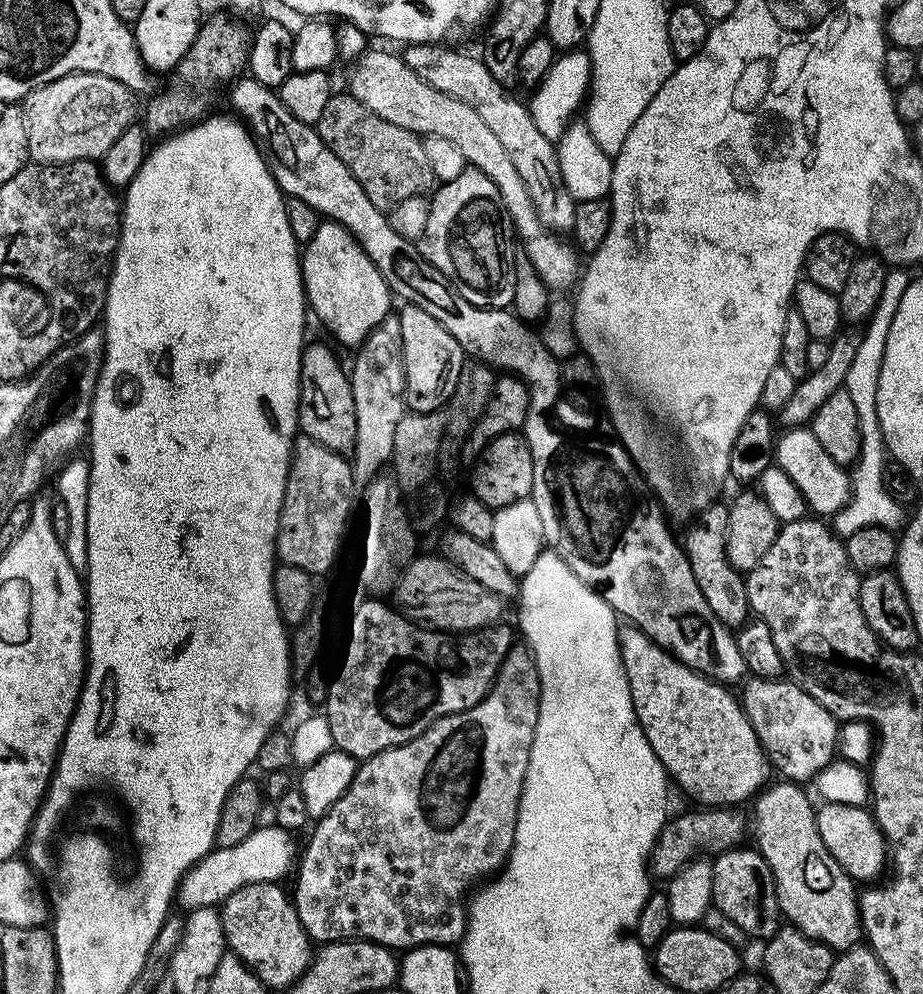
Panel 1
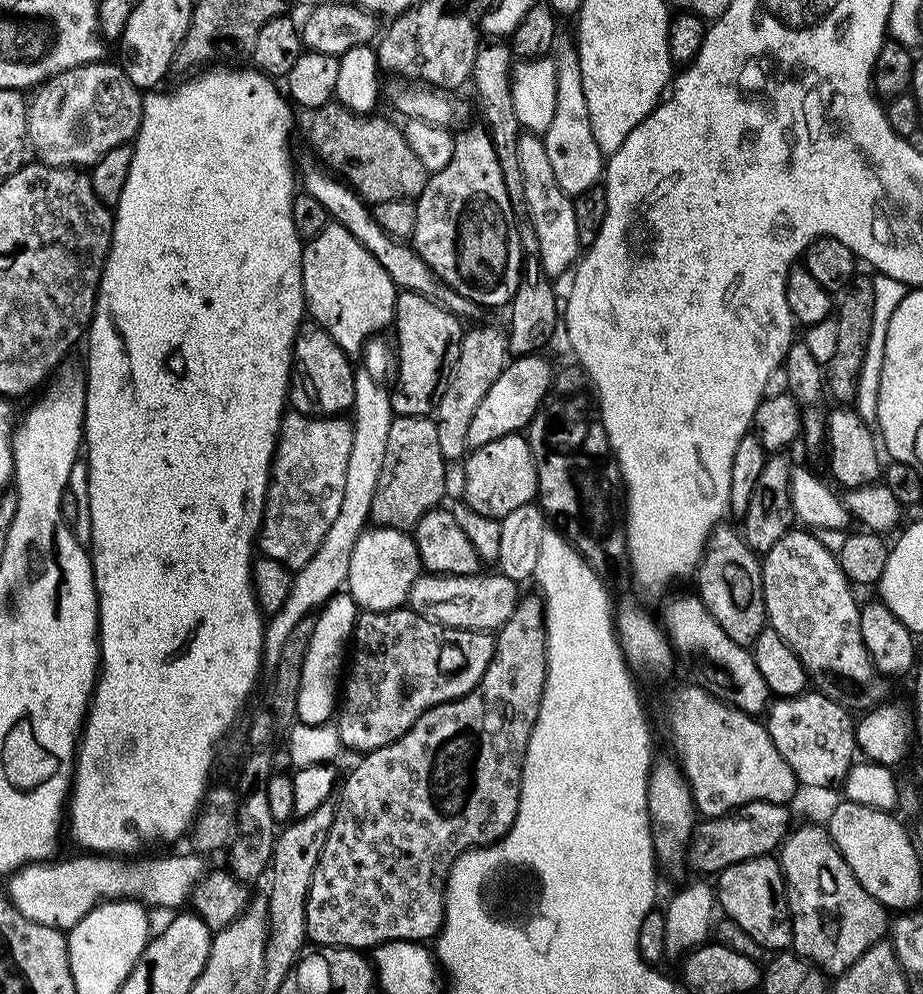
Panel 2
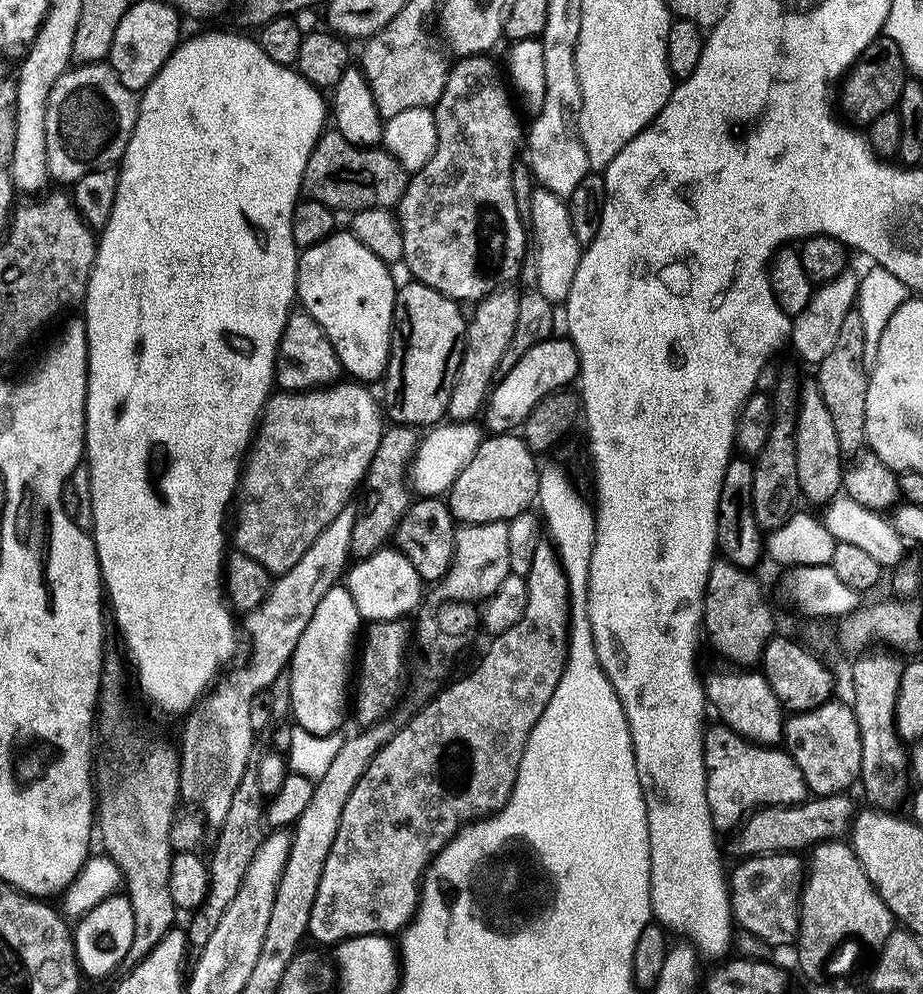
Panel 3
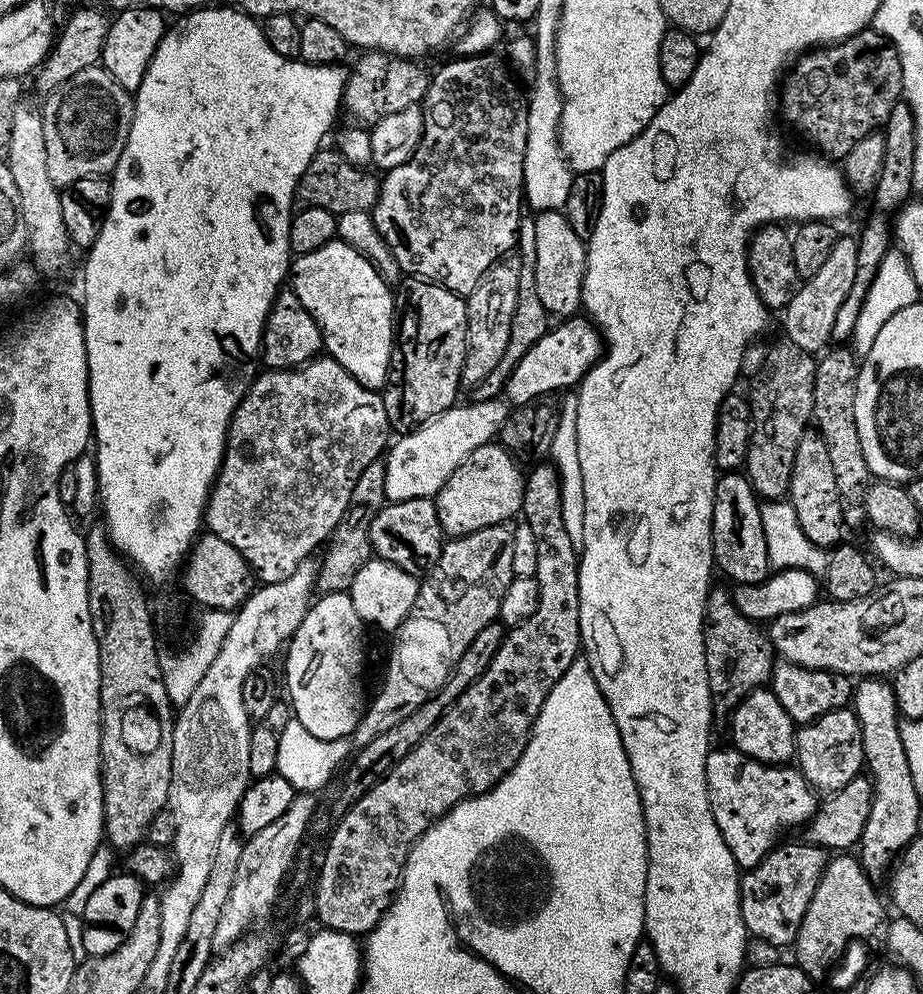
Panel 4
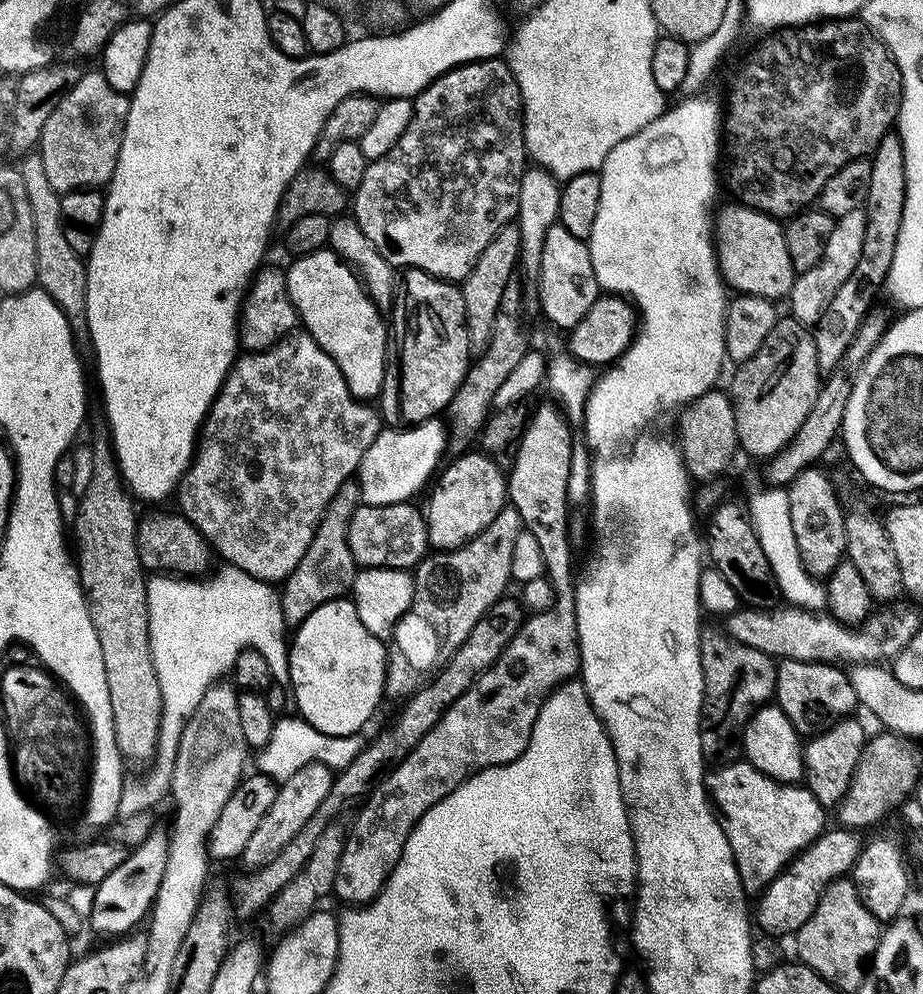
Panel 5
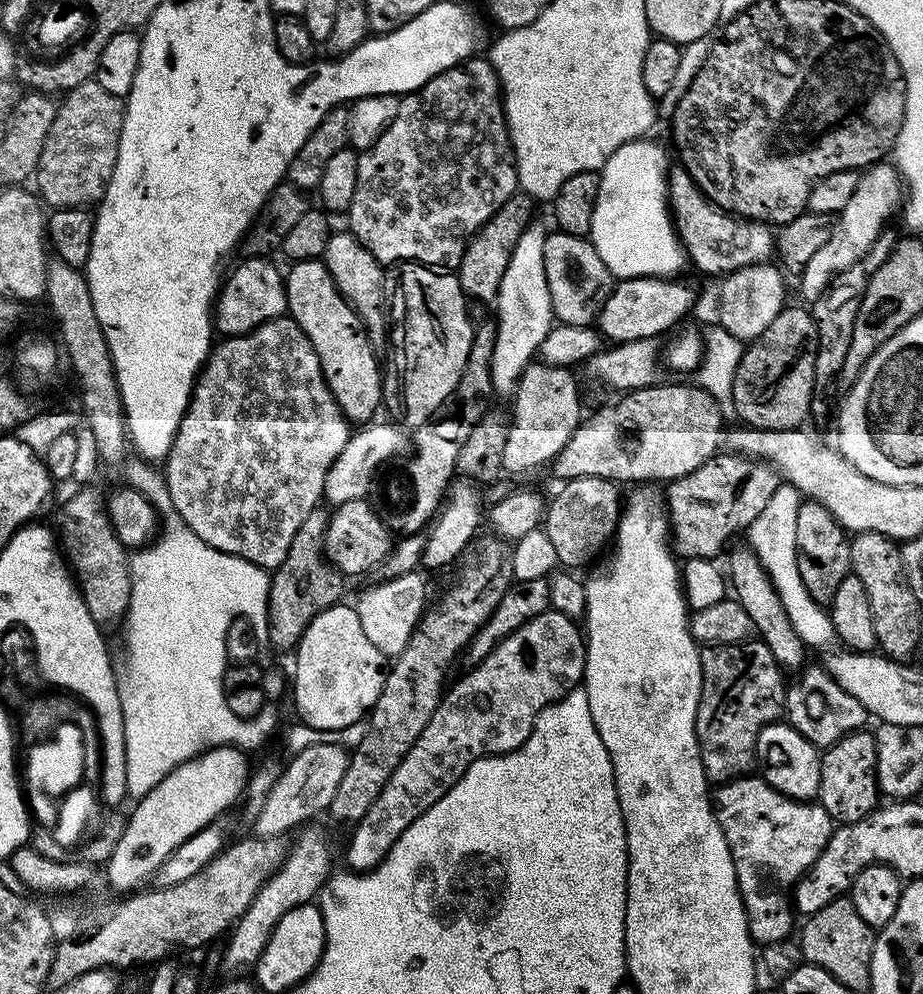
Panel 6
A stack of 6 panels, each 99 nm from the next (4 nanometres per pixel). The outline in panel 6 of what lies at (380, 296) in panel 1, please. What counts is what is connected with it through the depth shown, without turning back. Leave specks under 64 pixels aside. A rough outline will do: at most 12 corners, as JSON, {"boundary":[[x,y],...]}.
{"boundary":[[323,259],[287,269],[287,315],[350,422],[380,404],[377,349]]}

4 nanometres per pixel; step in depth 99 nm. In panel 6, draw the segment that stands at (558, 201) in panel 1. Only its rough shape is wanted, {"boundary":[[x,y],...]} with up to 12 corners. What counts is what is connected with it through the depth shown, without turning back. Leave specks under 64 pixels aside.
{"boundary":[[549,231],[555,319],[591,325],[614,283],[591,239]]}

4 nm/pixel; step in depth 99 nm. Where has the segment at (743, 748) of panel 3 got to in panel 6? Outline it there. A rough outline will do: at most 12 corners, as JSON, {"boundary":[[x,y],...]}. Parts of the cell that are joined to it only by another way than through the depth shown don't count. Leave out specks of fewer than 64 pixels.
{"boundary":[[756,774],[719,785],[718,826],[760,946],[834,831]]}

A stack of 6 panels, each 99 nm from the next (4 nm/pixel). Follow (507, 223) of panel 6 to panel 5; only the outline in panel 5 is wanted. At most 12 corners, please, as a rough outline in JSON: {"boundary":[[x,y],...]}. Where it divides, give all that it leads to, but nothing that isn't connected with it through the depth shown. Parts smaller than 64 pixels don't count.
{"boundary":[[515,223],[478,254],[462,281],[468,342],[490,342],[520,261]]}

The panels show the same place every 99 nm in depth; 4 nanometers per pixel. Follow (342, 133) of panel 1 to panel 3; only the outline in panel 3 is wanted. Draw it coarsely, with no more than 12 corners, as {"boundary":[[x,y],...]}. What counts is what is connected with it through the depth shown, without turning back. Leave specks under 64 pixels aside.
{"boundary":[[321,132],[302,192],[337,213],[395,209],[410,173]]}

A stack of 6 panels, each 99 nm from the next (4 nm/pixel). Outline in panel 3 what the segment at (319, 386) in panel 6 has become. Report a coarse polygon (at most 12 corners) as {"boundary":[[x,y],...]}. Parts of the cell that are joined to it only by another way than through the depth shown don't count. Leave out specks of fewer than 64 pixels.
{"boundary":[[363,383],[276,390],[240,474],[235,551],[290,570],[365,483]]}

